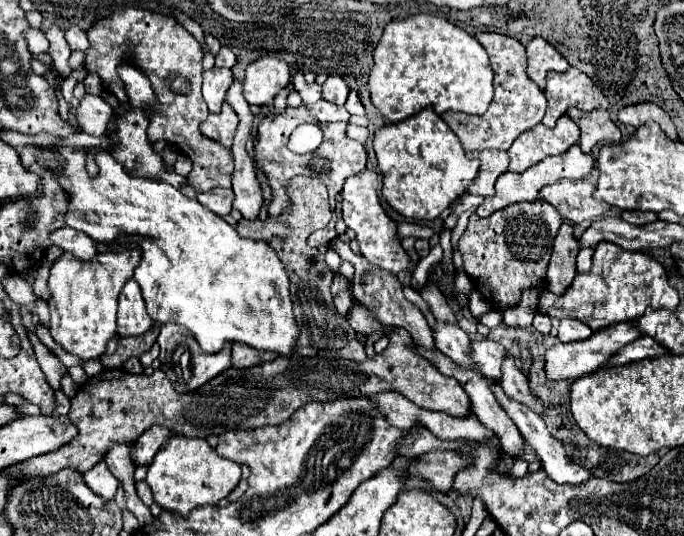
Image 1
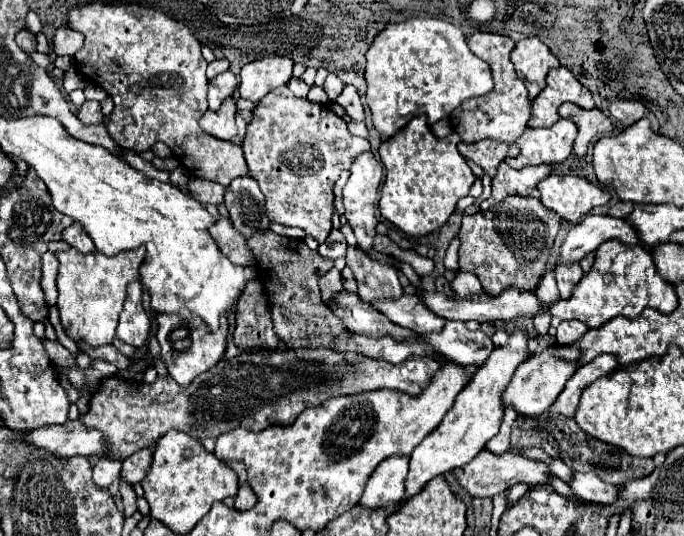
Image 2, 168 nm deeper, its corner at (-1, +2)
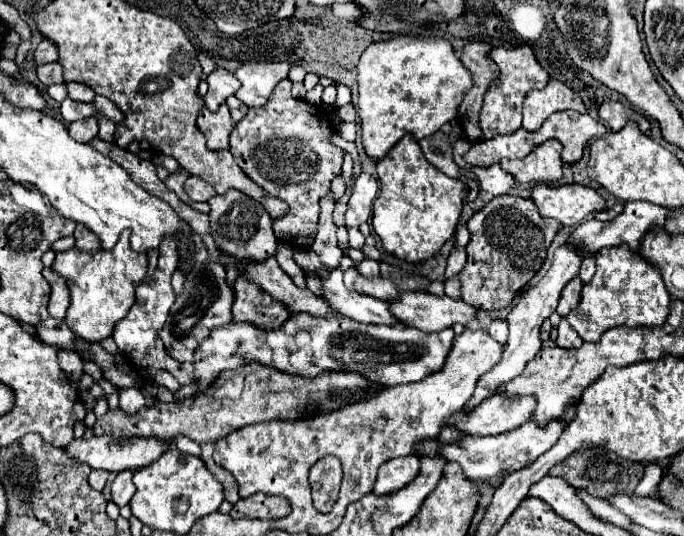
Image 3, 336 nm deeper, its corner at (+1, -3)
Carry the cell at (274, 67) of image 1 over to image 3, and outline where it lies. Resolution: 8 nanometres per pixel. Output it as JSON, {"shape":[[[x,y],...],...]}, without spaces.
{"shape":[[[253,61],[245,63],[235,71],[235,77],[241,81],[239,91],[235,93],[247,107],[261,107],[267,103],[275,85],[287,77],[289,63],[273,63],[273,61]]]}

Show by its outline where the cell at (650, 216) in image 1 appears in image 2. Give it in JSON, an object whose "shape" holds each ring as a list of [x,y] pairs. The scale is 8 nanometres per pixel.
{"shape":[[[617,202],[615,206],[611,206],[609,214],[611,216],[617,216],[617,218],[627,218],[631,212],[633,212],[633,202]]]}

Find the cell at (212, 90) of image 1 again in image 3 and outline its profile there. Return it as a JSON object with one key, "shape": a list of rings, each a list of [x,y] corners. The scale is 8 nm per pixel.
{"shape":[[[215,69],[209,77],[207,77],[207,85],[209,91],[203,97],[205,107],[209,111],[217,111],[221,103],[225,103],[225,99],[229,95],[235,95],[235,91],[239,89],[239,79],[235,79],[233,73],[225,71],[225,69]]]}

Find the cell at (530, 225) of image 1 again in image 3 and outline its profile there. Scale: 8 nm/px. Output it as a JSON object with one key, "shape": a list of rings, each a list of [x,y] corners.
{"shape":[[[503,195],[489,201],[469,219],[467,227],[471,231],[471,241],[467,245],[467,265],[459,273],[461,299],[485,311],[511,305],[515,295],[541,269],[545,253],[559,231],[559,223],[541,217],[531,199],[515,195]]]}

